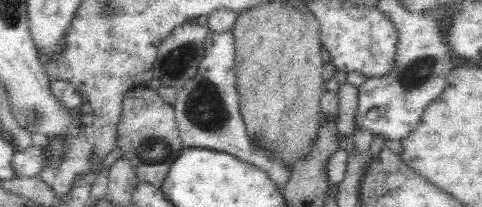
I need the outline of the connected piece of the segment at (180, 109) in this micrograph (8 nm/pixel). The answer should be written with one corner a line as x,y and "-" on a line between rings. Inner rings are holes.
209,30
203,42
204,55
197,67
197,72
185,79
183,86
176,91
174,112
176,125
183,146
187,148
209,148
232,154
239,160
249,162
263,172
278,186
283,187
291,178
292,170
275,147
267,148
257,144
245,132
245,124
241,118
240,94
237,88
235,70
235,49
231,32
217,34

